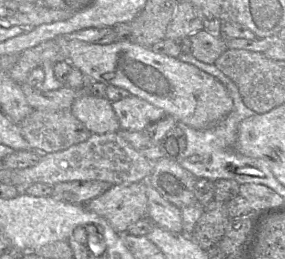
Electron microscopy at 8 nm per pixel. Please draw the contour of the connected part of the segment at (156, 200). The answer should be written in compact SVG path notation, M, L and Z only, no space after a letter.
M151 185L146 186L147 217L159 226L175 233L183 233L181 210L165 200Z

